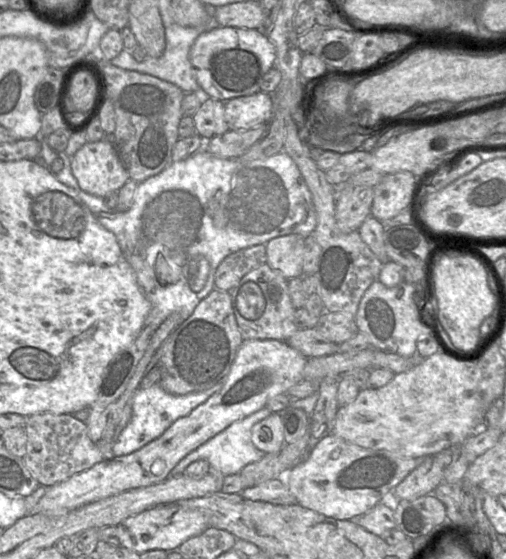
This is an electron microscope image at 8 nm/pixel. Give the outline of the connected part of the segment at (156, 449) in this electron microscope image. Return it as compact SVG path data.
M274 339L243 340L220 391L213 394L208 400L197 406L186 416L177 419L161 436L149 442L141 449L128 455L103 460L63 482L46 487L45 494L29 514L60 517L81 506L120 494L124 491L160 483L170 477L171 470L188 453L198 448L233 422L241 420L266 407L269 399L286 393L293 385L303 380L303 369L306 362L307 358L302 353L284 341Z

